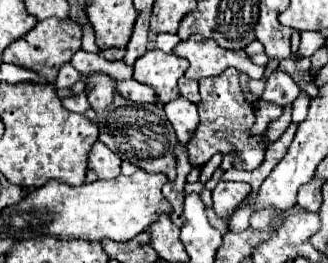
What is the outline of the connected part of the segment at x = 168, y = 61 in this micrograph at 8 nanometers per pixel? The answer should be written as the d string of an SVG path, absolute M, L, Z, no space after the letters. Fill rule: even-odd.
M154 49L134 63L134 79L144 85L150 85L156 91L156 103L164 105L180 95L176 81L184 75L186 69L186 59Z

